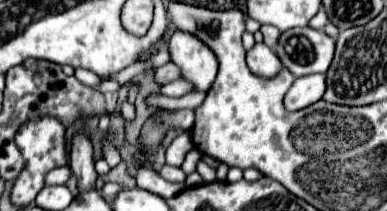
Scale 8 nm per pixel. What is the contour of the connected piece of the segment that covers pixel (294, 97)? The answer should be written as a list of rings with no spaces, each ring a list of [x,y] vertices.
[[[304,76],[296,78],[292,88],[284,96],[284,108],[296,112],[318,102],[326,90],[326,76]]]

